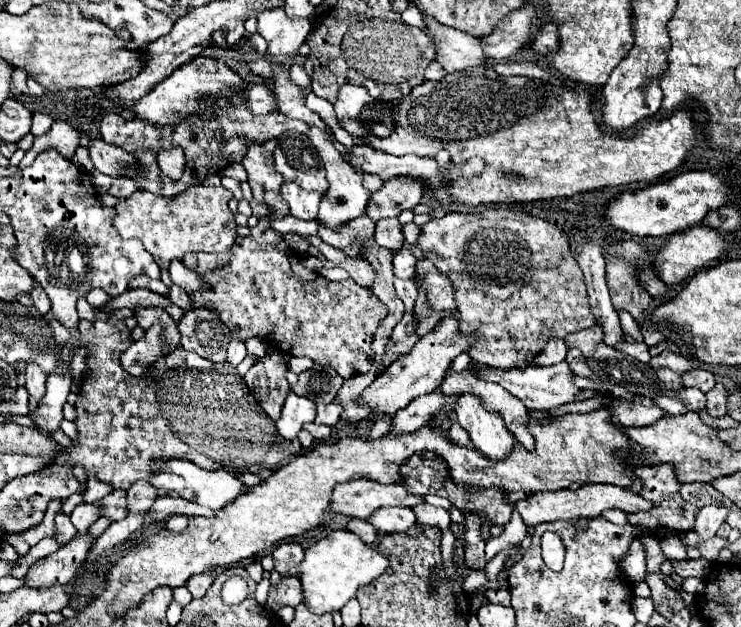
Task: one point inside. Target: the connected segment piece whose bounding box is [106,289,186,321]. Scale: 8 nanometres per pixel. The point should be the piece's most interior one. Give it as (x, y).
(135, 297)

